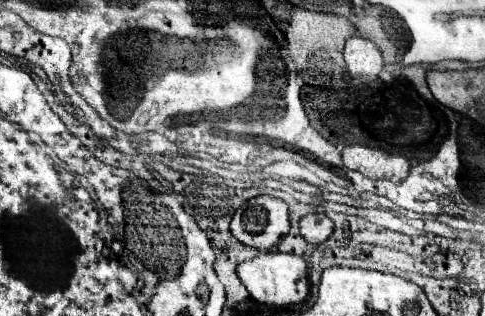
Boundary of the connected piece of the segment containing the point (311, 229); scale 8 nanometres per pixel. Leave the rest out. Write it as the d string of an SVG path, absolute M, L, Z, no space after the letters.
M307 214L299 222L299 232L309 244L321 244L333 234L333 222L325 214Z

